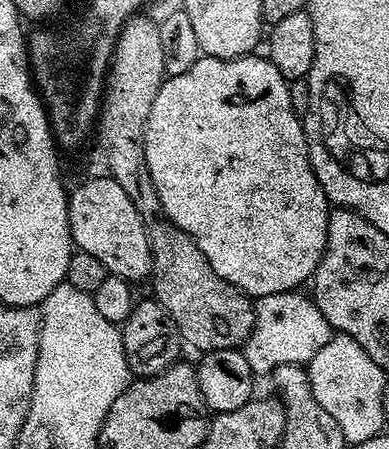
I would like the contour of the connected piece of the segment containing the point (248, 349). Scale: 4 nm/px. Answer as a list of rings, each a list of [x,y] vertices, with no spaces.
[[[295,290],[257,297],[254,304],[254,329],[244,345],[248,366],[252,366],[255,377],[269,377],[285,364],[308,365],[311,358],[332,337],[330,323],[324,314],[320,314],[309,295],[302,294]]]

